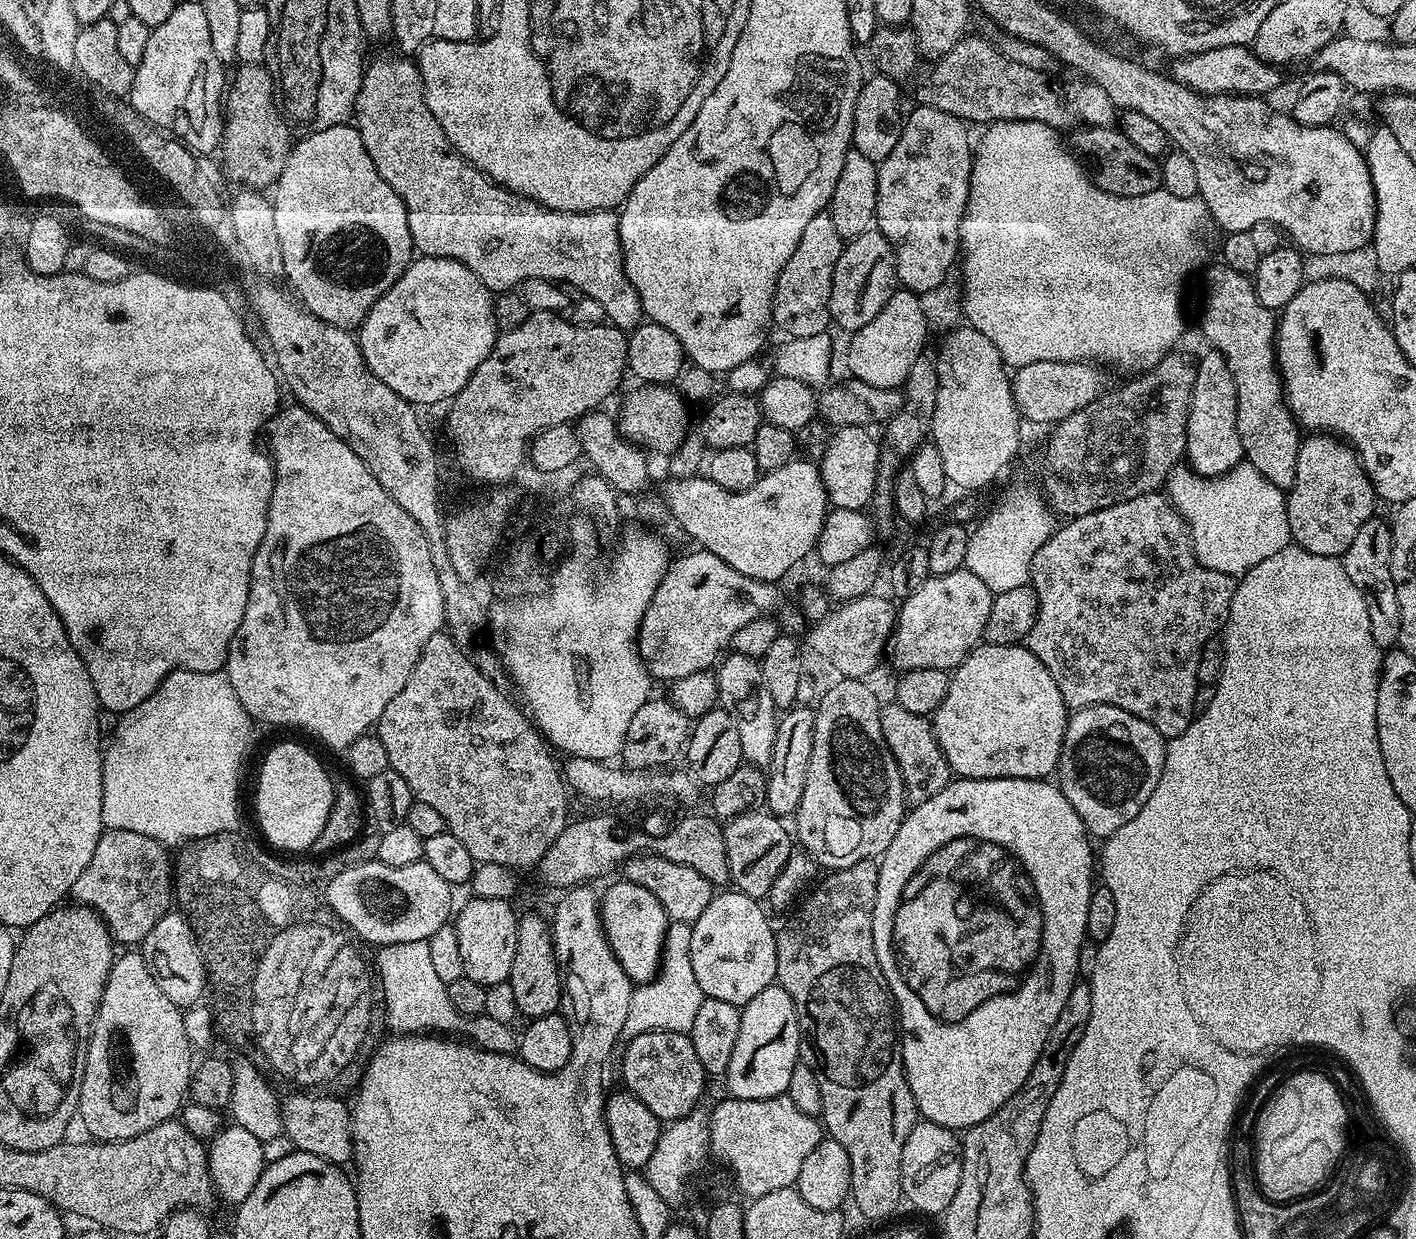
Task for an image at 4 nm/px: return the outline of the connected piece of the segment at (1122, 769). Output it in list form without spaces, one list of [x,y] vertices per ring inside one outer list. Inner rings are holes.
[[[1098,704],[1094,708],[1077,708],[1069,715],[1060,750],[1058,787],[1070,806],[1074,806],[1078,818],[1082,818],[1089,837],[1107,838],[1114,830],[1126,826],[1126,822],[1146,806],[1146,798],[1150,798],[1154,786],[1158,786],[1158,778],[1162,778],[1165,747],[1165,736],[1158,734],[1150,722],[1126,710],[1118,710],[1118,706]]]

